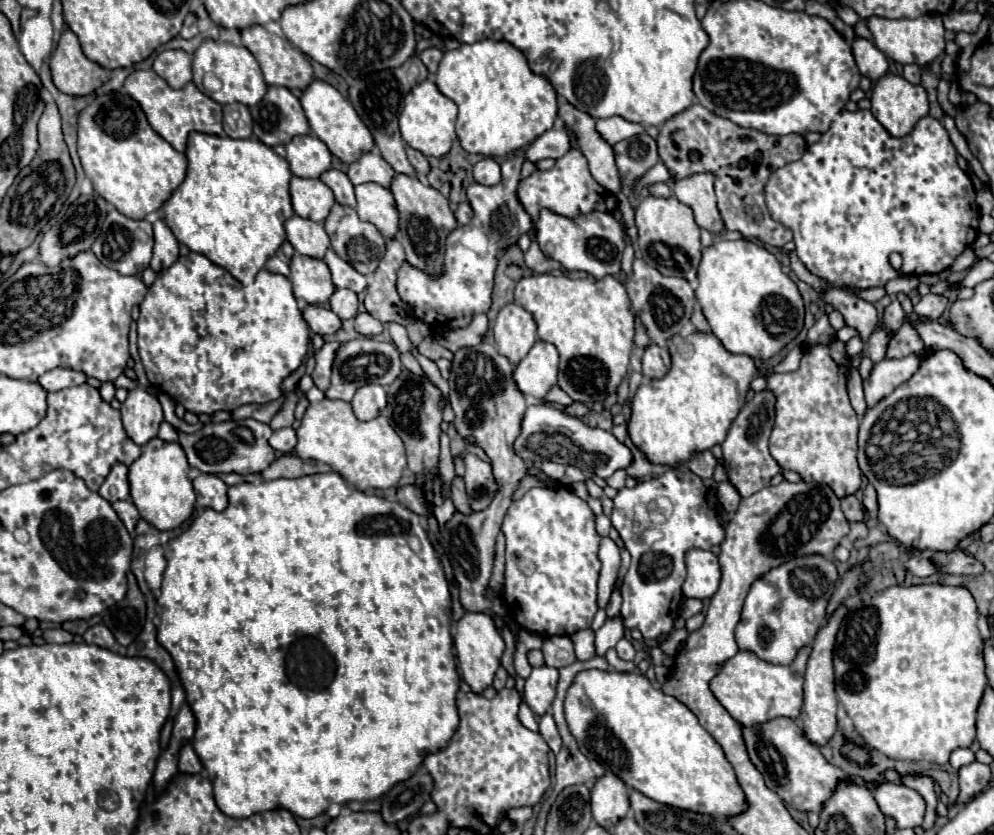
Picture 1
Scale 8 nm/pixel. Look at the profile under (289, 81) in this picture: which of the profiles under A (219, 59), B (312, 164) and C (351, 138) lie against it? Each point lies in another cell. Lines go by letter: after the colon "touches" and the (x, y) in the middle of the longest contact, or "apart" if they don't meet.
A: touches (257, 64)
B: apart
C: touches (307, 86)

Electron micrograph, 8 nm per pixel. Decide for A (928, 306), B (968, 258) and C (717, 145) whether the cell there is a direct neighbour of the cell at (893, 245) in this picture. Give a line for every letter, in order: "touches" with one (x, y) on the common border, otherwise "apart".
A: apart
B: touches (958, 256)
C: touches (765, 199)

